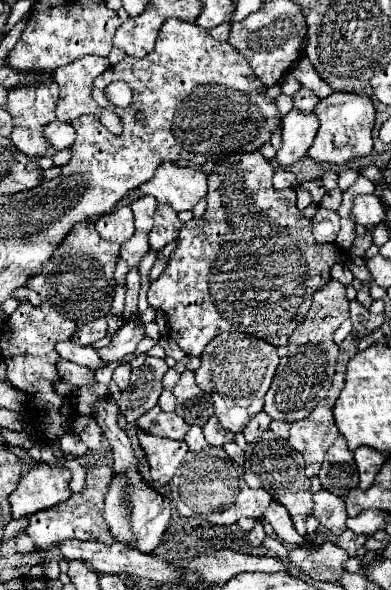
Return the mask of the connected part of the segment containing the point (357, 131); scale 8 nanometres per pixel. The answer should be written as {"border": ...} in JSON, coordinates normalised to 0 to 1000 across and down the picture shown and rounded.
{"border":[[[852,156],[847,163],[826,166],[811,183],[806,197],[816,200],[821,214],[801,247],[790,251],[790,264],[811,275],[847,275],[847,278],[882,278],[898,268],[939,264],[954,254],[954,210],[959,210],[959,180],[944,163],[903,159],[903,156]]]}

